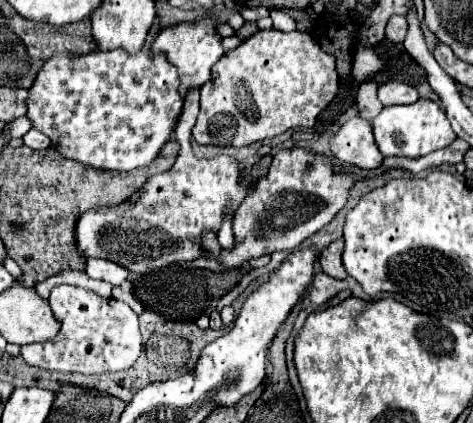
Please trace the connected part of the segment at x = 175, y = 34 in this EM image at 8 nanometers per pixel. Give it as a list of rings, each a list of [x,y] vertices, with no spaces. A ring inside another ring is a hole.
[[[201,20],[199,24],[177,24],[173,28],[159,30],[157,36],[151,40],[149,50],[153,54],[165,54],[169,64],[173,64],[179,72],[181,80],[181,98],[193,90],[201,88],[205,82],[211,80],[211,66],[223,56],[223,46],[221,46],[221,36],[215,32],[215,22],[213,20]]]

